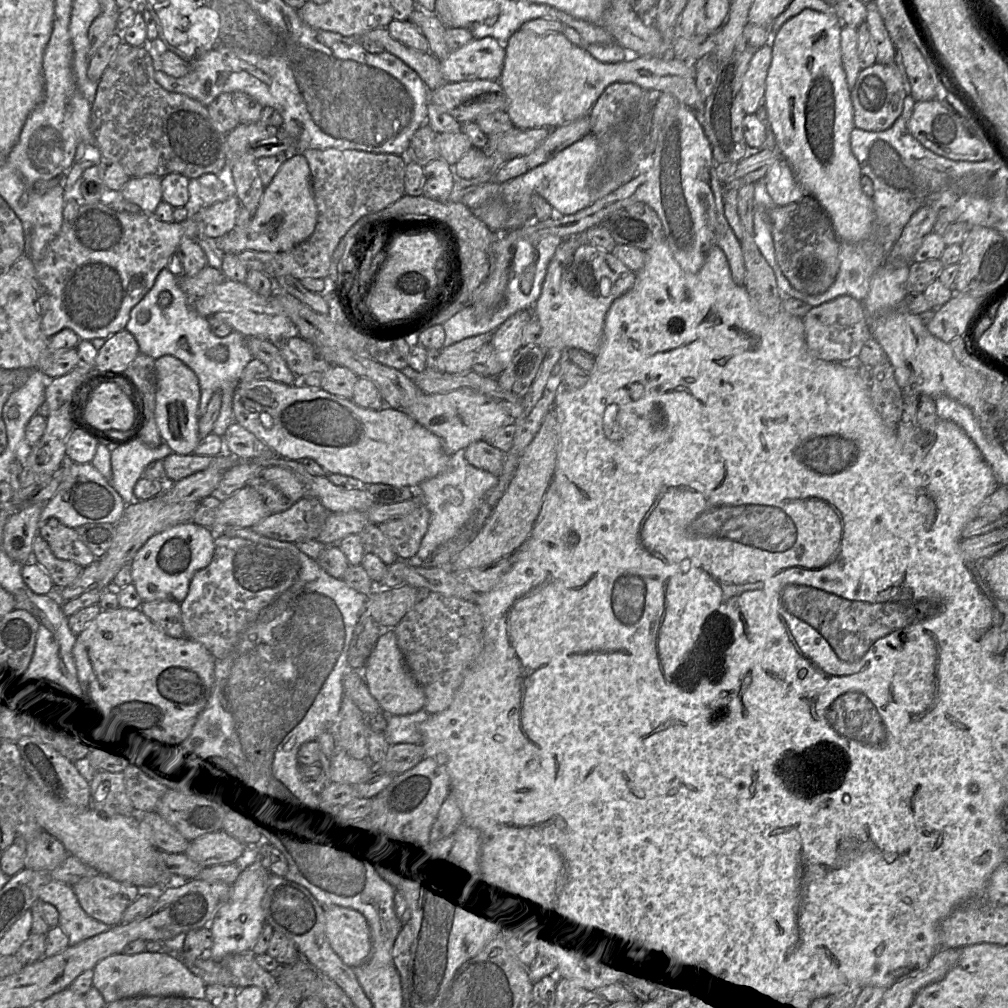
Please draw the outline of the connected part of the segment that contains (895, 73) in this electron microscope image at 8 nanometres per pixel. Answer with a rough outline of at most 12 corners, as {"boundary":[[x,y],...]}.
{"boundary":[[895,62],[862,69],[851,89],[854,127],[890,128],[903,111]]}

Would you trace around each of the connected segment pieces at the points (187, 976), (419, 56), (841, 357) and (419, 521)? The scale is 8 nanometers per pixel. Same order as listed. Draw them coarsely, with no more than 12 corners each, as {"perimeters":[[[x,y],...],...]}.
{"perimeters":[[[168,952],[122,953],[94,967],[106,1003],[204,1000],[206,984]],[[387,27],[358,37],[379,43],[430,92],[446,84],[438,59],[391,37]],[[847,295],[803,317],[811,353],[854,363],[872,337],[863,302]],[[424,504],[379,524],[401,560],[414,556],[428,530]]]}

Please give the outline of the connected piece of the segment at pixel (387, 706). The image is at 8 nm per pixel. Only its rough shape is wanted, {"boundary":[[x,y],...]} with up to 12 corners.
{"boundary":[[393,629],[382,630],[361,673],[387,715],[413,714],[425,693]]}

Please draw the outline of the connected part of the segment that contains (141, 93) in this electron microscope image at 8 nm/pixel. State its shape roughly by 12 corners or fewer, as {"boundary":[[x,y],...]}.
{"boundary":[[121,43],[90,129],[131,178],[227,167],[207,106]]}

